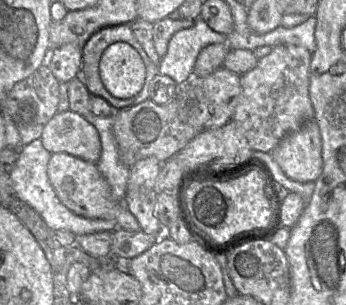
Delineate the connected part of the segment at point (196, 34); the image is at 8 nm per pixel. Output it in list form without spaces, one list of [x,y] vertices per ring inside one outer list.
[[[201,17],[196,18],[192,27],[181,29],[171,37],[167,52],[158,64],[158,72],[169,76],[177,84],[187,81],[193,76],[194,65],[200,51],[215,43],[227,43],[227,35],[212,30]]]

